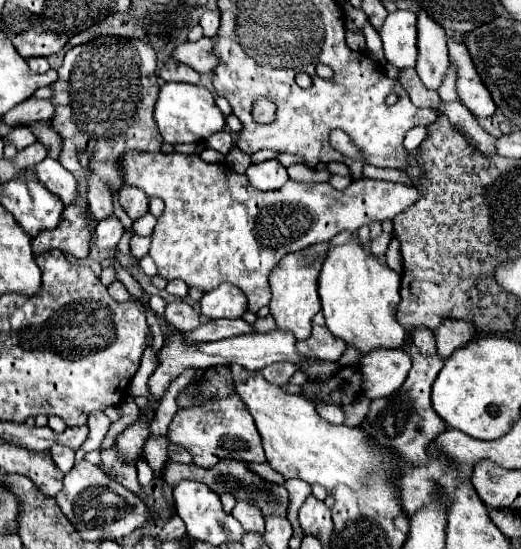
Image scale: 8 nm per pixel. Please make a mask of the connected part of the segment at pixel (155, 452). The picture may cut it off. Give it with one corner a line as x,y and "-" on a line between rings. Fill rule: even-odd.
157,437
157,439
151,439
147,445
145,445
145,461
151,465
151,469
155,471
155,477
161,477
159,475
159,469
163,467
161,461
167,461
167,445
169,445
169,439
167,437

